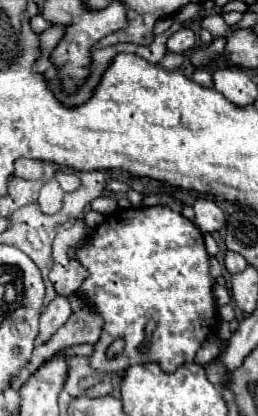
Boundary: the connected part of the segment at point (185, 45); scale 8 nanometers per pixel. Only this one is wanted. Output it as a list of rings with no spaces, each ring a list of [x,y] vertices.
[[[187,27],[179,29],[177,33],[173,33],[169,37],[169,41],[167,41],[167,49],[173,51],[173,53],[185,53],[193,45],[195,45],[195,33],[191,29],[187,29]]]

